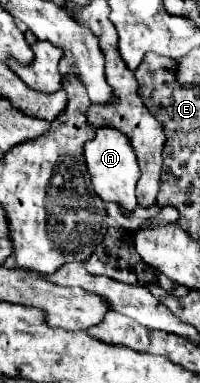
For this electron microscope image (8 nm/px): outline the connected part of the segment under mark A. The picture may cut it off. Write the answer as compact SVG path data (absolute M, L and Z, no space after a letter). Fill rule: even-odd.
M98 128L96 136L92 140L86 142L84 146L84 158L86 158L86 168L90 172L90 180L92 186L96 190L96 194L102 200L110 200L110 202L118 202L122 204L126 210L134 210L136 208L136 182L138 182L138 162L136 162L136 152L134 146L130 144L130 138L114 128Z

